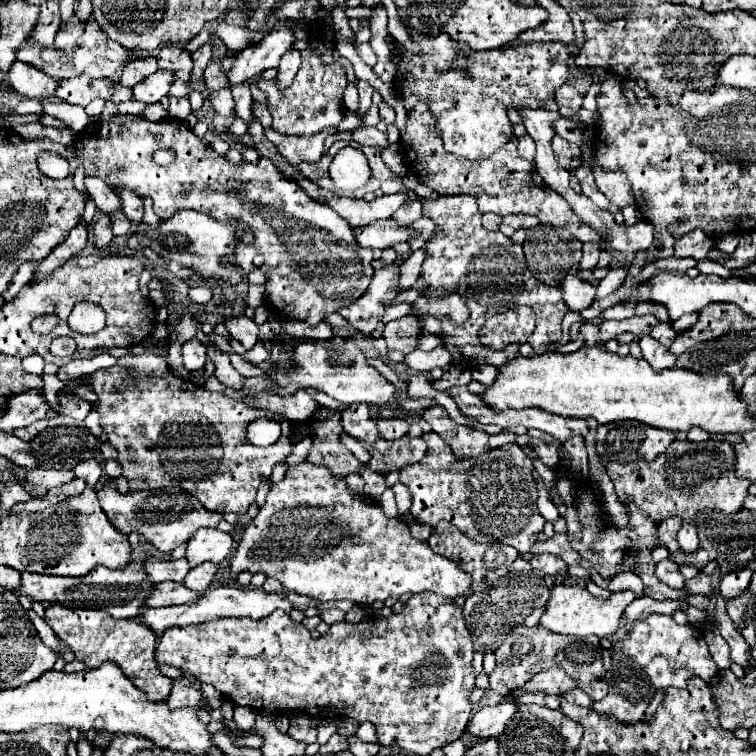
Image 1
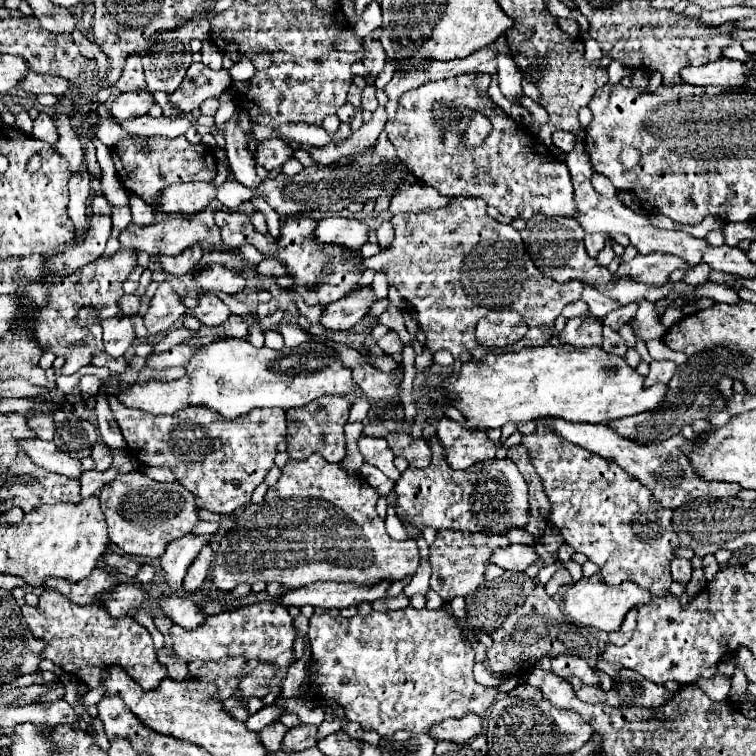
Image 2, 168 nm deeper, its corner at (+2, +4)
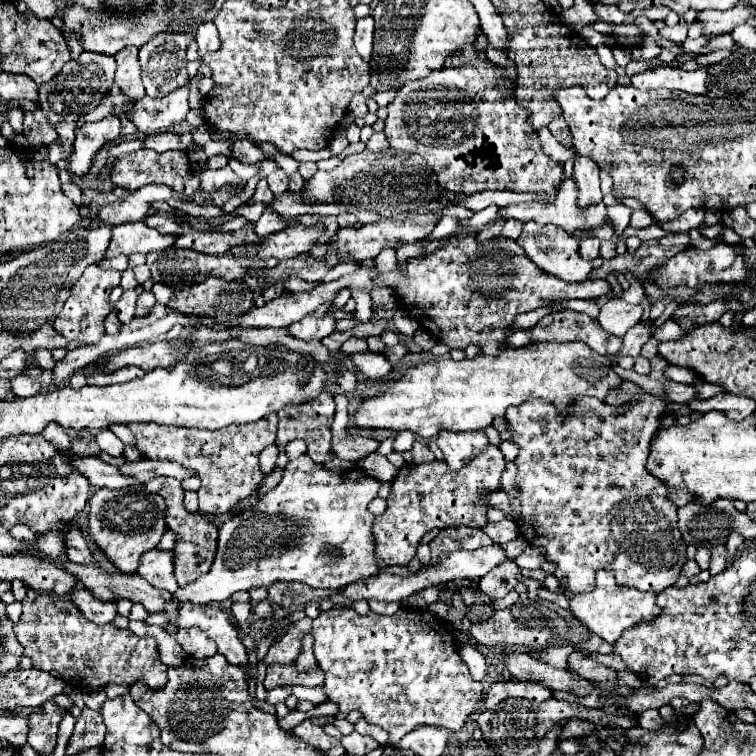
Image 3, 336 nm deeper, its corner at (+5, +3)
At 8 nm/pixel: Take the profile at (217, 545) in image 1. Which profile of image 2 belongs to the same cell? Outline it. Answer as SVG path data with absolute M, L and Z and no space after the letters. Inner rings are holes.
M187 534L183 538L177 538L169 542L165 554L161 556L161 568L165 572L165 580L171 584L171 588L181 588L183 578L189 570L189 562L197 558L201 552L201 546L211 544L213 536L195 536Z

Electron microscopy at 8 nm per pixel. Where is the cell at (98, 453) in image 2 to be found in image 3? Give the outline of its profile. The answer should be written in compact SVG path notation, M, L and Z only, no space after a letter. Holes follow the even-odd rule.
M96 435L96 441L100 445L100 449L112 457L118 457L122 455L122 449L124 449L124 443L116 437L116 435Z

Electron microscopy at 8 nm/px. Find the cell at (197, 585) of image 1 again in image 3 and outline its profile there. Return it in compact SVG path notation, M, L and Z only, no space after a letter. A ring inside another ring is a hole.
M156 477L146 483L146 489L150 493L158 493L166 501L166 527L176 533L176 545L172 549L174 553L174 575L180 587L196 581L200 575L206 575L212 567L216 545L218 545L218 529L200 513L190 513L184 507L184 489L178 479L170 477Z

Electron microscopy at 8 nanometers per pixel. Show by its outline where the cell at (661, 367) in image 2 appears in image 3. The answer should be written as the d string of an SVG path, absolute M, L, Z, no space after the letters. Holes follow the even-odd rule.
M648 393L634 399L640 401L618 417L614 417L614 407L594 397L574 399L574 407L570 407L568 415L560 415L554 403L546 403L544 399L530 399L518 407L510 407L504 415L508 431L512 433L510 441L520 449L514 459L518 467L514 485L520 495L508 497L508 493L498 487L498 491L486 497L486 507L512 515L514 523L520 527L520 535L530 545L542 549L546 559L556 565L556 579L566 579L560 589L564 589L568 597L594 590L598 569L612 569L616 581L626 587L658 593L678 581L688 561L686 543L678 531L676 505L670 503L666 485L658 483L644 467L650 439L660 427L658 419L668 401Z

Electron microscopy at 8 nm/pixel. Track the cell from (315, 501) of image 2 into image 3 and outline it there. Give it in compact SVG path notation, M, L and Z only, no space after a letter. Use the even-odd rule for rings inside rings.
M306 455L288 461L288 465L284 467L284 477L276 489L266 493L252 509L234 515L222 525L212 569L204 577L172 593L172 601L164 607L164 611L150 613L144 619L144 623L176 627L178 607L186 601L194 605L222 603L230 599L232 593L236 591L252 589L252 587L270 587L276 581L300 581L310 587L338 589L358 579L366 579L374 575L376 569L374 535L372 535L374 515L368 513L366 505L374 497L378 497L380 485L382 483L378 479L372 479L362 469L352 469L348 473L332 473L328 469L322 469L320 465L306 467Z

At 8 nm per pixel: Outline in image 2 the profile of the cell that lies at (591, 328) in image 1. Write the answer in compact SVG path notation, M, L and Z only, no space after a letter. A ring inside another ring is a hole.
M603 324L603 344L601 344L601 348L603 348L605 352L617 354L617 356L625 356L625 350L627 350L627 346L625 346L625 342L619 338L619 334L617 334L613 328L605 326L605 324Z

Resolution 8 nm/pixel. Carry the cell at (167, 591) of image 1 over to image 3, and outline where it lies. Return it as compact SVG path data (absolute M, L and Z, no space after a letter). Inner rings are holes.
M74 589L72 601L76 603L78 611L82 611L84 617L88 617L96 625L112 623L116 617L116 605L114 603L98 603L98 599L92 599L86 589Z

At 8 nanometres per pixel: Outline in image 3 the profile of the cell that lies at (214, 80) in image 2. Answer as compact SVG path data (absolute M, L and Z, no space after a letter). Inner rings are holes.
M182 87L178 91L172 91L166 97L152 99L130 99L134 103L132 113L128 119L134 123L134 127L142 135L154 135L156 131L166 131L186 119L188 107L188 87Z

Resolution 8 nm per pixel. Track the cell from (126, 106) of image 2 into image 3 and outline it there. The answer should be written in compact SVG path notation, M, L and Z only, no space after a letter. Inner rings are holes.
M112 113L102 121L84 125L76 131L74 139L74 151L70 155L70 171L76 177L90 175L92 163L96 153L110 141L116 141L120 137L120 119Z

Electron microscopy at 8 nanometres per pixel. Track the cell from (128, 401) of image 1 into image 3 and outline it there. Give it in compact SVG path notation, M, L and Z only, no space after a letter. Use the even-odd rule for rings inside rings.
M268 415L256 423L224 427L220 431L164 427L156 423L130 423L128 427L138 441L138 451L148 459L162 459L166 453L168 461L196 469L202 479L202 487L198 491L200 511L204 515L222 515L258 489L262 481L258 455L264 447L274 445L278 417Z

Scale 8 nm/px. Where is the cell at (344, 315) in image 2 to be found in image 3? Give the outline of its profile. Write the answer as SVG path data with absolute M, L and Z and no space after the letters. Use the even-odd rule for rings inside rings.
M306 315L302 321L290 325L288 335L292 335L294 339L302 339L302 341L324 339L326 335L334 333L334 325L336 325L336 321L330 315L324 315L324 317Z

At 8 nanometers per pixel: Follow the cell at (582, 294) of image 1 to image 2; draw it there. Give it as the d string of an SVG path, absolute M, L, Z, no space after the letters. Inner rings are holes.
M583 284L581 300L583 300L583 302L587 302L587 306L589 306L591 314L593 314L593 316L597 316L597 318L605 318L611 310L619 308L619 304L617 304L615 300L607 298L607 296L603 296L603 294L599 294L599 292L597 292L593 286L589 286L589 284Z

